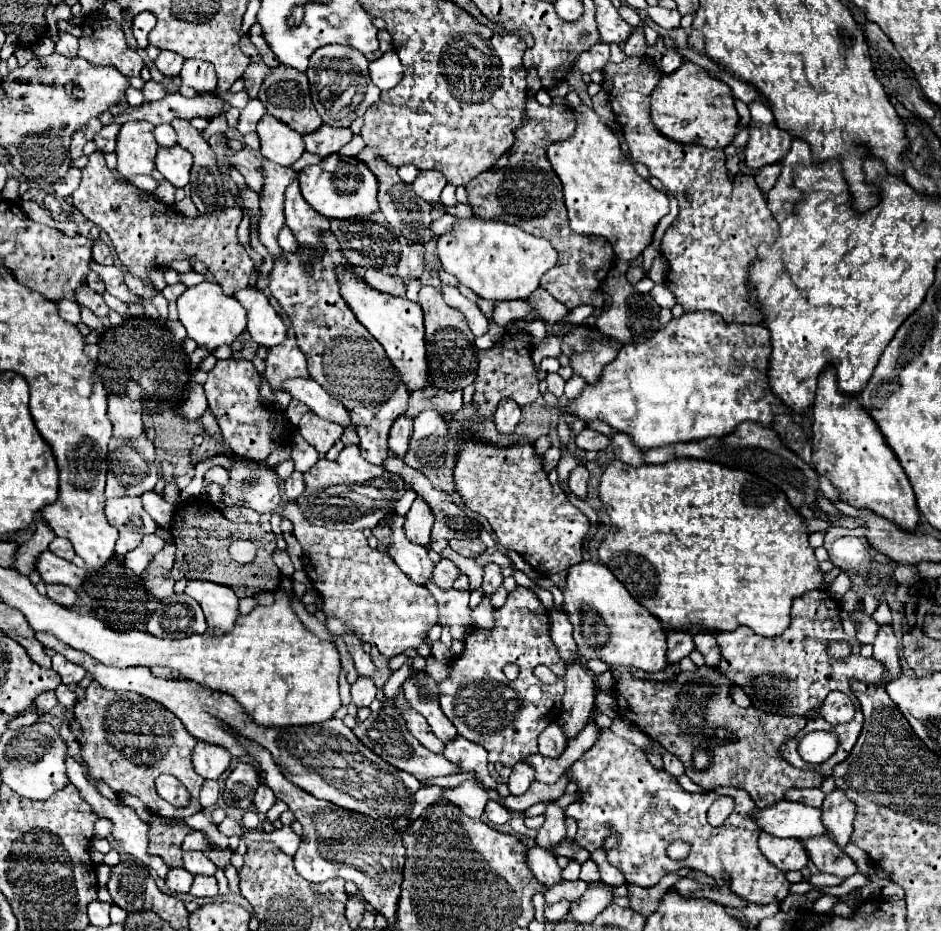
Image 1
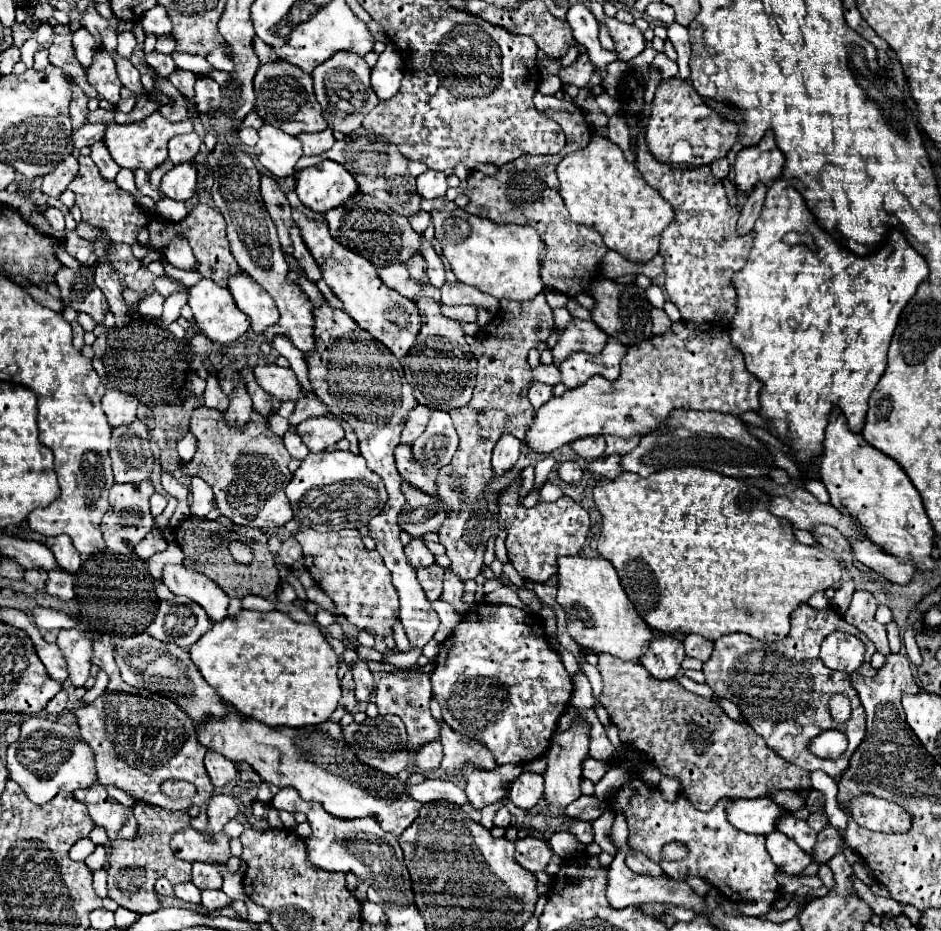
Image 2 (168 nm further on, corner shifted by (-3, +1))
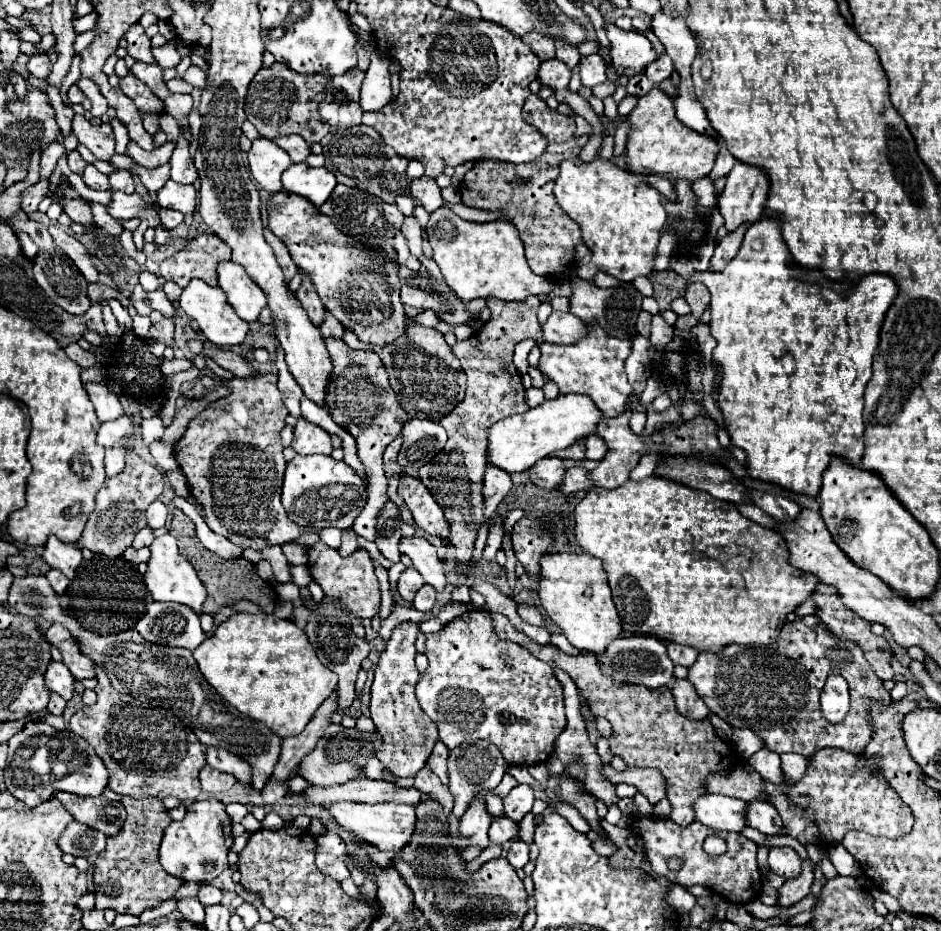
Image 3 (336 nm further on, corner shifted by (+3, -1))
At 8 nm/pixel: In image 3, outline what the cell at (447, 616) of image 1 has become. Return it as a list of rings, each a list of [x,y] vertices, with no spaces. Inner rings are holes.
[[[415,535],[413,539],[401,539],[399,551],[411,557],[413,567],[421,571],[427,583],[431,583],[437,591],[445,591],[445,573],[443,573],[441,559],[437,557],[435,545],[431,545],[421,535]]]

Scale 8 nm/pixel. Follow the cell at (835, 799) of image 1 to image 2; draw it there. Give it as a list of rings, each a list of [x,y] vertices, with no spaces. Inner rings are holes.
[[[831,825],[825,827],[825,829],[817,835],[817,843],[815,843],[815,849],[813,849],[813,853],[811,853],[813,861],[819,863],[819,865],[827,863],[827,861],[839,851],[839,845],[841,845],[841,843],[843,843],[843,839],[839,837],[839,833],[837,833]]]

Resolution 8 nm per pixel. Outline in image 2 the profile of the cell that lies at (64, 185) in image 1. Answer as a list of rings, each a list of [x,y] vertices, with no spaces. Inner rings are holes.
[[[67,157],[51,173],[43,177],[41,191],[49,197],[59,197],[67,189],[67,185],[75,179],[75,175],[77,175],[77,159]]]

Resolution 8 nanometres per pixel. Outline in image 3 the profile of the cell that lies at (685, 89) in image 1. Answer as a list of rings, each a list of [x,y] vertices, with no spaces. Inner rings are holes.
[[[653,87],[645,97],[639,99],[637,107],[629,113],[633,131],[627,137],[627,167],[633,173],[641,175],[665,175],[669,179],[687,179],[695,181],[707,177],[715,165],[715,157],[721,149],[721,141],[715,135],[699,133],[683,125],[675,115],[673,97],[663,89]]]

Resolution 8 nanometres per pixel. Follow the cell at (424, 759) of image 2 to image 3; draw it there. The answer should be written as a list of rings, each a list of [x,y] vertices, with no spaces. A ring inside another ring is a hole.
[[[425,763],[425,767],[417,773],[415,777],[415,789],[423,791],[423,793],[429,793],[431,799],[439,801],[443,807],[445,807],[445,815],[451,815],[451,807],[453,807],[453,795],[449,795],[449,789],[441,785],[439,777],[431,771],[429,763]]]

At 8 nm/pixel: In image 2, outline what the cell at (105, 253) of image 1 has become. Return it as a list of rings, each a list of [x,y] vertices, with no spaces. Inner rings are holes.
[[[97,263],[95,283],[105,293],[107,301],[109,301],[109,309],[117,319],[117,327],[123,327],[127,323],[129,307],[123,301],[123,289],[121,289],[121,281],[117,277],[117,271],[109,263]]]

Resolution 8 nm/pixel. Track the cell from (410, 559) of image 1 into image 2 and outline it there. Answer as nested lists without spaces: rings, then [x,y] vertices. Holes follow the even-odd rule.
[[[431,565],[427,569],[419,569],[417,571],[417,579],[427,595],[429,601],[435,601],[441,597],[441,591],[443,591],[443,575],[445,575],[445,569],[439,567],[439,565]]]

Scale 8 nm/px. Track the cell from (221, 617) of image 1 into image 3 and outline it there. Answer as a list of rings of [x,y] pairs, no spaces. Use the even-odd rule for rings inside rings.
[[[161,535],[153,541],[151,545],[151,559],[147,563],[147,573],[145,573],[145,585],[149,589],[149,593],[153,595],[155,601],[175,601],[175,603],[185,603],[187,607],[191,607],[193,611],[201,613],[201,607],[207,599],[207,591],[205,585],[201,583],[197,571],[191,567],[191,563],[187,559],[181,557],[179,549],[177,549],[177,541],[175,537]]]

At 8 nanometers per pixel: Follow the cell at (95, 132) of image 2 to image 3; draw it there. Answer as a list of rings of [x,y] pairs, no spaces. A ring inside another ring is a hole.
[[[61,141],[51,143],[43,153],[41,153],[41,177],[49,177],[53,173],[53,167],[57,165],[57,161],[67,153],[65,145]]]

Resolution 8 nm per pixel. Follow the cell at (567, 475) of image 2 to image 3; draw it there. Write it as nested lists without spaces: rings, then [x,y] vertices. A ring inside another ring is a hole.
[[[545,457],[531,467],[531,481],[545,489],[555,489],[565,477],[565,463],[559,457]]]

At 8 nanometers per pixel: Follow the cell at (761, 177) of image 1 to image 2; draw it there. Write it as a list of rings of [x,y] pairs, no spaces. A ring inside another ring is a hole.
[[[757,185],[753,189],[753,193],[747,197],[745,207],[743,207],[743,211],[739,215],[739,221],[737,221],[737,233],[739,235],[747,235],[747,233],[753,231],[753,223],[755,223],[755,219],[761,213],[761,207],[763,207],[763,201],[765,201],[765,193],[767,193],[765,185]]]

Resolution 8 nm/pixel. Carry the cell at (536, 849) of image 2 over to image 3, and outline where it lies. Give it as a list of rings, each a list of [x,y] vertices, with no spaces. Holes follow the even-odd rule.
[[[521,839],[513,841],[511,843],[511,849],[507,853],[507,859],[509,859],[509,863],[515,869],[523,869],[529,863],[529,845],[525,841],[521,841]]]

